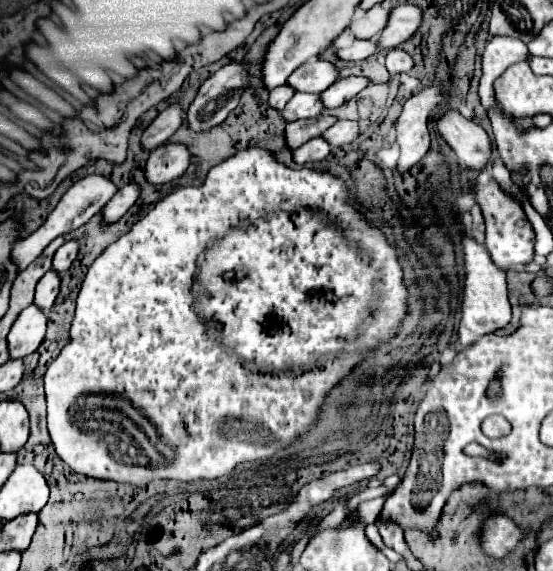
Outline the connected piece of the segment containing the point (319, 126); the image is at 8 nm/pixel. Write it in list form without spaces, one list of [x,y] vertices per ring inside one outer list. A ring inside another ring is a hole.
[[[320,115],[320,117],[314,117],[314,119],[306,119],[306,121],[294,121],[294,123],[288,123],[286,125],[286,131],[284,131],[284,139],[286,139],[286,145],[290,149],[296,149],[300,147],[302,143],[318,137],[322,131],[326,131],[330,125],[336,123],[336,117],[330,117],[330,115]]]

